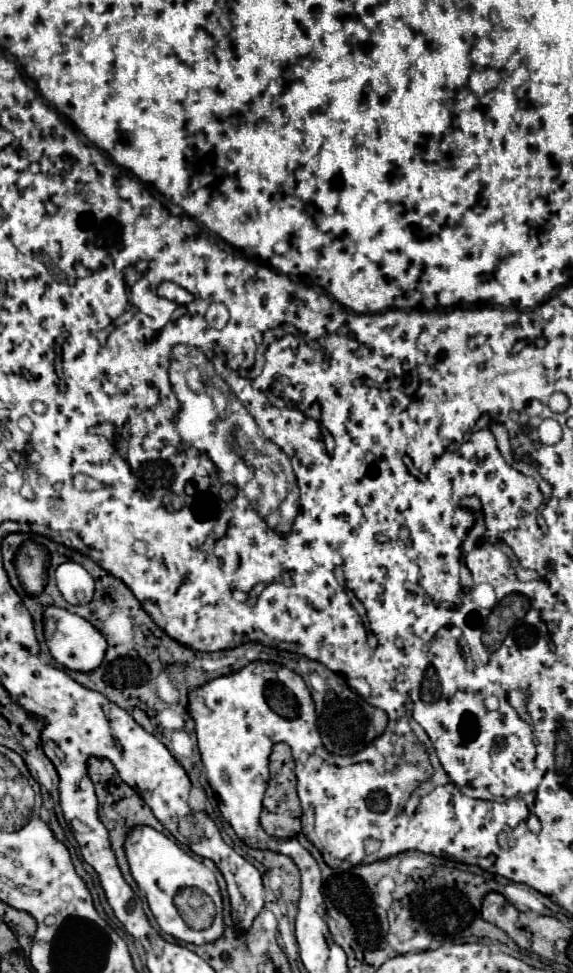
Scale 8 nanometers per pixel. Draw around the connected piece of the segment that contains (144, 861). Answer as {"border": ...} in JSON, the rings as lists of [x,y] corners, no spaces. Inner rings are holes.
{"border":[[[137,826],[137,828],[133,828],[127,834],[125,852],[127,852],[129,866],[131,866],[131,874],[133,874],[135,882],[137,882],[137,886],[145,892],[149,908],[151,908],[153,916],[157,918],[159,928],[165,934],[173,936],[179,942],[195,944],[195,946],[211,944],[211,942],[215,942],[215,940],[219,940],[223,936],[223,900],[221,900],[221,894],[219,894],[219,886],[217,886],[215,874],[201,860],[195,860],[191,854],[183,852],[173,840],[169,840],[165,834],[149,828],[149,826]],[[181,888],[199,888],[205,894],[209,894],[211,898],[215,898],[217,918],[215,918],[215,922],[213,922],[211,928],[197,932],[197,930],[191,930],[183,922],[183,918],[179,916],[179,912],[177,912],[177,908],[173,904],[173,896]]]}

